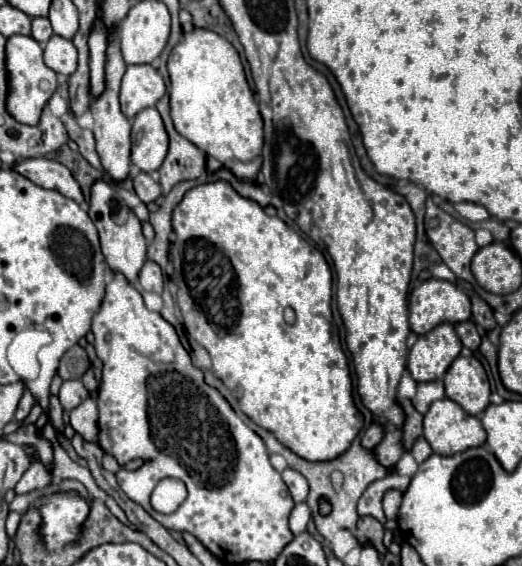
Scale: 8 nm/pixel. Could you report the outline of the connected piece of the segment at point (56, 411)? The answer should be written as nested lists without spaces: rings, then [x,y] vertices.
[[[56,396],[50,398],[50,418],[52,418],[52,424],[56,426],[56,430],[62,432],[62,430],[64,430],[64,422],[62,422],[62,406],[60,406],[60,402],[58,402]]]

